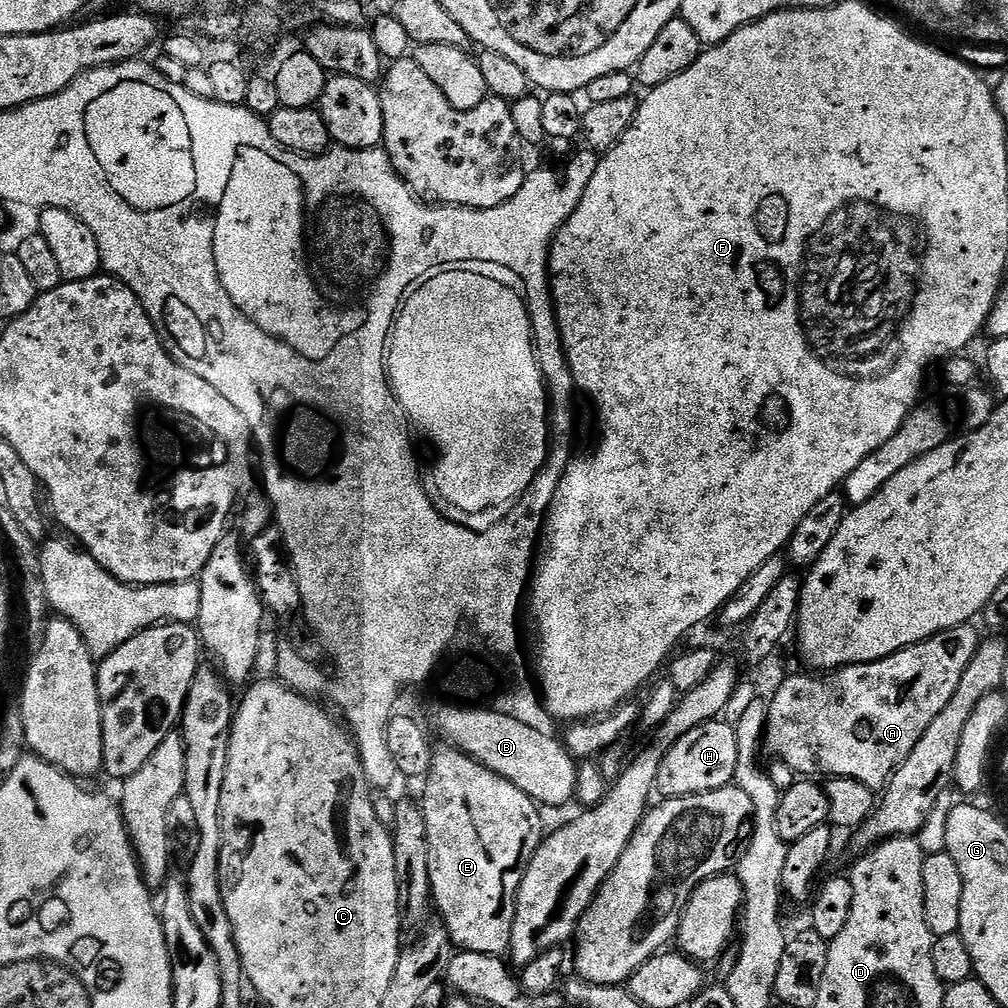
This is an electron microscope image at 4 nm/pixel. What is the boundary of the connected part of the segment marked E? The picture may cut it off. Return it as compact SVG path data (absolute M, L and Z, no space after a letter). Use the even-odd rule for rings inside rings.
M447 746L433 755L424 784L425 842L428 843L431 903L440 912L449 941L461 951L501 955L506 949L516 913L516 895L532 855L546 835L535 800L506 778Z

